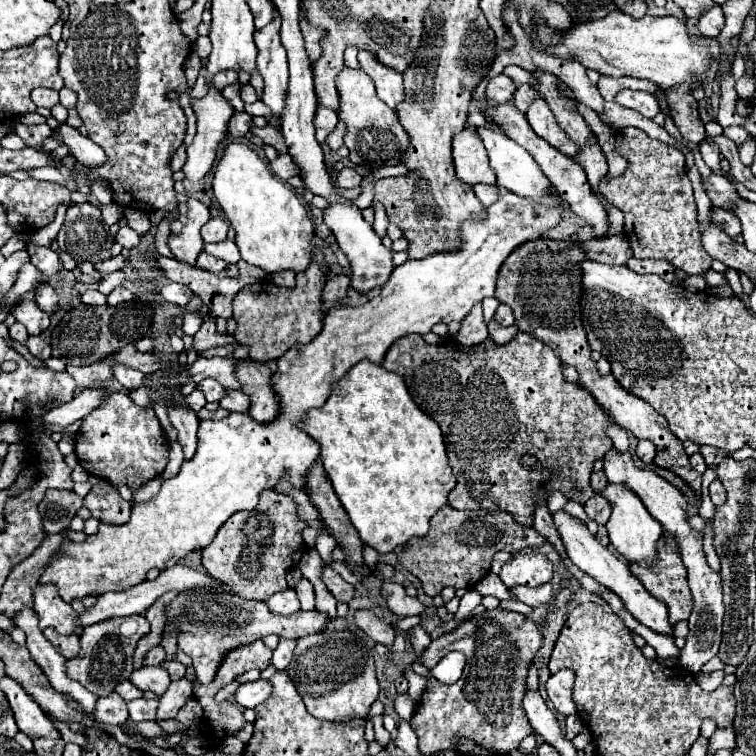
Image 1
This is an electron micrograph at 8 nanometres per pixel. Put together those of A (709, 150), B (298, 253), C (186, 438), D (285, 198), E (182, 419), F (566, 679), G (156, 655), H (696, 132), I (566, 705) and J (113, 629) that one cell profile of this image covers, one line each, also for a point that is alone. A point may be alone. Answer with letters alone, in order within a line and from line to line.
A
B D
C E
F I
G
H
J

